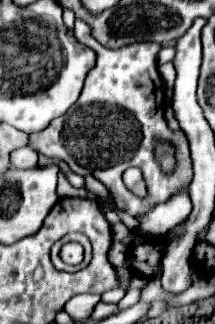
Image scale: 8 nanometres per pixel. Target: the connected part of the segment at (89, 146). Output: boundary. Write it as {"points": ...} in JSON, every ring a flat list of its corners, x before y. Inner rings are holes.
{"points":[[76,20,74,34,84,46,96,50,98,62,88,72,84,80,82,94,74,108,58,120,52,120,48,128,42,132,30,134,28,146,32,146,38,154,54,160,64,160,70,170,80,176,92,174,98,178,112,194,116,208,138,218,150,212,154,206,168,202,174,194,188,190,192,180,192,158,188,148,188,138,182,130,170,130,164,118,164,80,156,66,156,56,162,50,158,42,132,42,118,50,110,50,102,46,92,34,90,26],[100,106,118,106,124,112,132,114,100,114],[156,138,174,138,176,142,176,158,180,158,180,166,176,166,176,174,164,178,160,174,160,166,156,166,156,158,152,158,152,142],[130,166,142,170,146,178,146,198,132,194,124,182,122,172]]}

